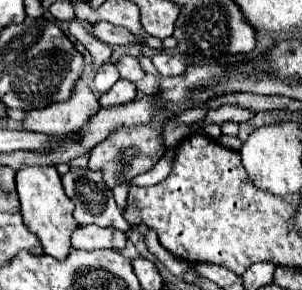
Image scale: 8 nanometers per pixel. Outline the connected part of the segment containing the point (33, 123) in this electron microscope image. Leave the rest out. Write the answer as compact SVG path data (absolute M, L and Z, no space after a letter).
M84 78L76 80L72 98L62 104L50 104L42 110L26 112L24 126L34 132L66 136L74 134L92 114L100 110L100 104Z

